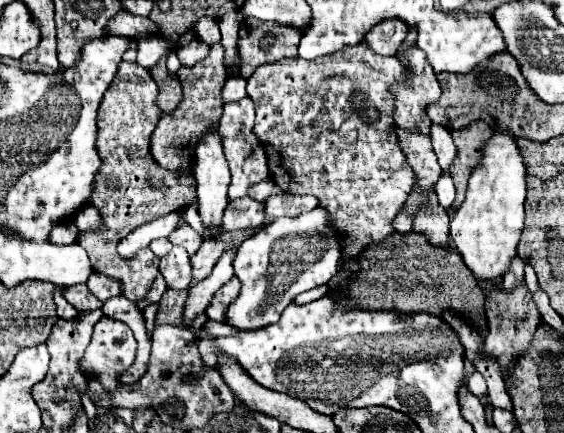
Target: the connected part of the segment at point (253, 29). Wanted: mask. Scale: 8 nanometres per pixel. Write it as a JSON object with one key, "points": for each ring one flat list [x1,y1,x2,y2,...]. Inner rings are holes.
{"points":[[254,17,244,19,240,25,242,77,248,79,258,65,296,57,300,37,302,33,298,33,298,29,286,29,286,25,274,21,258,21]]}

